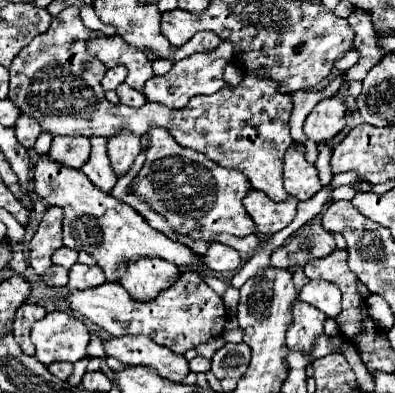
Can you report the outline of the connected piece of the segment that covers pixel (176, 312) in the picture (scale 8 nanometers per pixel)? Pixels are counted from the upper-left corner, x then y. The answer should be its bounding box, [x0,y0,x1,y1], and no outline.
[64,271,226,353]

